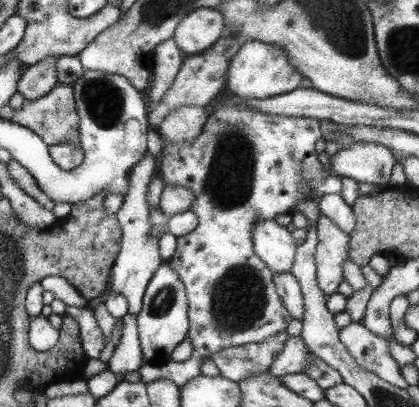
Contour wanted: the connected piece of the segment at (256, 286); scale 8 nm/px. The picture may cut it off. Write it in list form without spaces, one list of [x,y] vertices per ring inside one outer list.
[[[222,102],[218,104],[214,110],[210,110],[207,121],[202,127],[201,133],[196,135],[196,139],[192,142],[182,142],[182,144],[172,144],[170,142],[164,142],[162,153],[160,153],[160,161],[156,171],[162,183],[168,185],[184,186],[188,190],[192,190],[192,196],[194,201],[192,205],[188,207],[188,210],[192,211],[196,215],[197,224],[194,230],[190,233],[184,234],[180,238],[176,238],[176,247],[172,257],[168,260],[168,263],[172,269],[177,273],[180,281],[183,283],[186,299],[187,299],[187,320],[188,320],[188,340],[192,345],[193,351],[190,358],[186,362],[176,363],[170,361],[144,363],[138,370],[137,375],[139,376],[139,382],[148,384],[150,381],[156,379],[168,379],[171,383],[176,384],[180,389],[190,382],[194,377],[201,375],[200,364],[202,360],[209,359],[210,355],[213,355],[219,349],[226,347],[238,347],[246,345],[248,343],[263,343],[266,342],[270,337],[281,333],[282,331],[288,330],[288,322],[292,320],[291,315],[288,314],[288,310],[284,308],[278,294],[276,293],[276,287],[274,287],[274,281],[272,281],[272,270],[266,267],[266,264],[254,253],[252,245],[252,224],[258,222],[258,220],[270,220],[274,219],[276,215],[280,213],[292,214],[296,211],[296,194],[298,194],[298,188],[302,182],[308,184],[310,193],[308,198],[312,200],[319,200],[320,197],[326,194],[340,193],[342,187],[342,180],[340,176],[333,177],[328,175],[323,170],[322,165],[318,162],[317,153],[314,151],[314,145],[316,140],[321,137],[318,133],[319,121],[316,119],[309,119],[308,117],[290,117],[290,116],[276,116],[276,114],[268,114],[260,112],[260,110],[254,110],[254,108],[246,108],[242,104],[230,104],[230,102]]]

